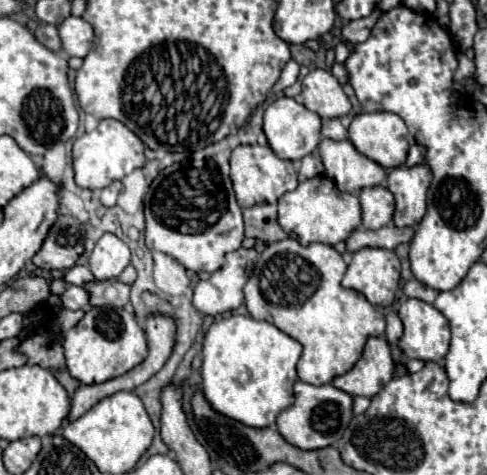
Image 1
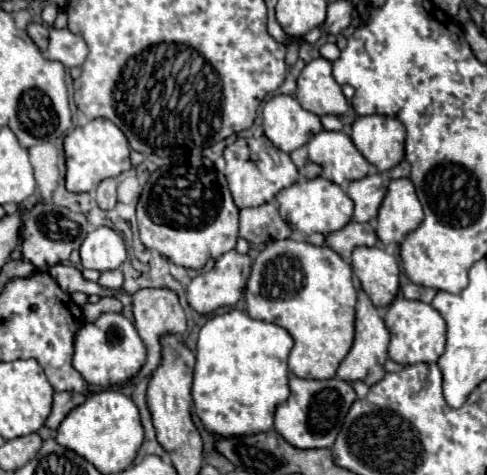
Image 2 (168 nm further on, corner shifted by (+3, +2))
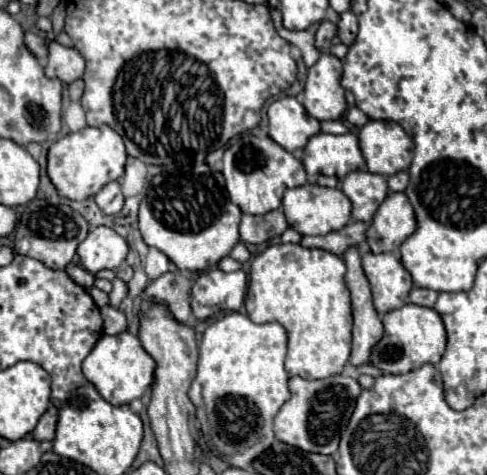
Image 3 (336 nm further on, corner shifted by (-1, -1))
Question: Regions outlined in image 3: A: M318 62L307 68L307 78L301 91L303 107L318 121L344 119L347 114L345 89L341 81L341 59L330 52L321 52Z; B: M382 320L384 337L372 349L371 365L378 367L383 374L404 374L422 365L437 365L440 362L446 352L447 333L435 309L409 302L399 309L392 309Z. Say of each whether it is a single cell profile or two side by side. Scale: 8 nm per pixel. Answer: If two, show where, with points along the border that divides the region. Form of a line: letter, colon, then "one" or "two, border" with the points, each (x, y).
A: one
B: one

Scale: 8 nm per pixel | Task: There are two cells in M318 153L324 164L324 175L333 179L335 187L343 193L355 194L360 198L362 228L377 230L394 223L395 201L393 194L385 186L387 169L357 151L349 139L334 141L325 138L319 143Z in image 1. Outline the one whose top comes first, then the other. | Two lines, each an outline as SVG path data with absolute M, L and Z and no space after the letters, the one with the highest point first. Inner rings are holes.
M325 138L319 143L318 153L324 164L324 175L332 178L335 187L343 193L359 195L363 188L385 185L388 178L387 169L357 151L349 139L334 141Z
M385 185L363 188L359 193L362 228L377 230L394 223L395 201Z

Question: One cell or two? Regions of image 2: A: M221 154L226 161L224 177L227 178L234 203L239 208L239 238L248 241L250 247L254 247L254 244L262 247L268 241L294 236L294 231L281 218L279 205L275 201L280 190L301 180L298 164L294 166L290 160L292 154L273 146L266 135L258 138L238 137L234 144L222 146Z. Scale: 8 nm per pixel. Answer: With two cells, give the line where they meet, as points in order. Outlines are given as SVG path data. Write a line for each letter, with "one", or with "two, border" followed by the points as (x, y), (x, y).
A: two, border (274, 201), (267, 201), (257, 206), (246, 206), (239, 209)

